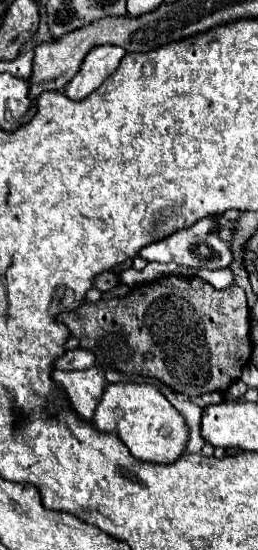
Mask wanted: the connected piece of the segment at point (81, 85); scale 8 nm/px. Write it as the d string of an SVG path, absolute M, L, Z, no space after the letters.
M98 45L82 61L76 77L66 85L64 93L70 99L84 99L96 91L120 65L126 51L118 45Z

